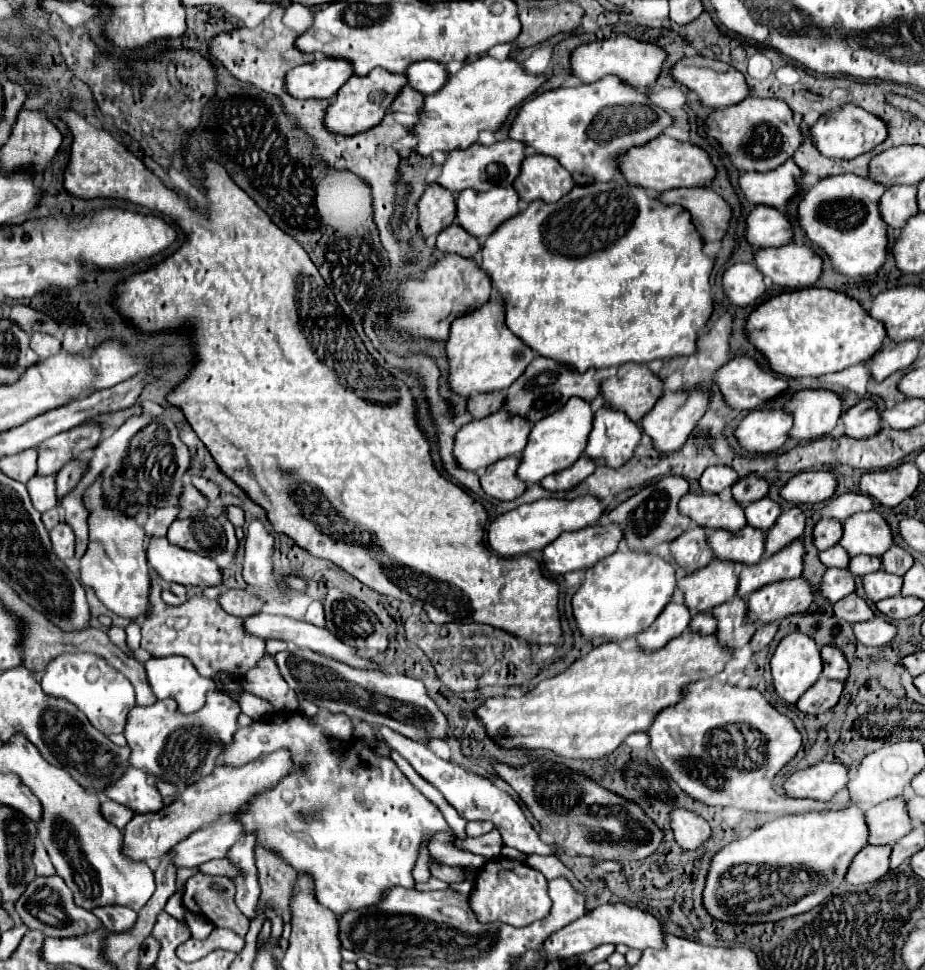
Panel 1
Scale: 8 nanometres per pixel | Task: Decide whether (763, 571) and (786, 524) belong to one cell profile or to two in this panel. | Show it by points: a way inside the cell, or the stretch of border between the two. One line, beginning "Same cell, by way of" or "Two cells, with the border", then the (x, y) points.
Two cells, with the border (764, 556), (770, 557), (773, 553), (777, 553), (777, 551), (786, 547), (795, 539), (803, 536)

